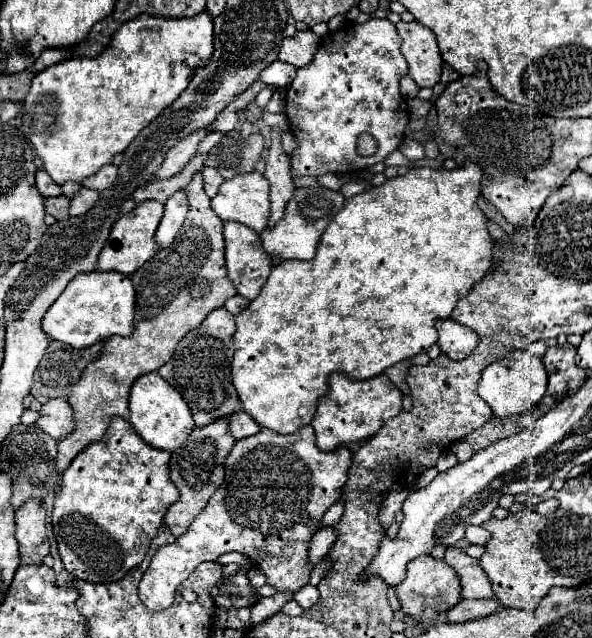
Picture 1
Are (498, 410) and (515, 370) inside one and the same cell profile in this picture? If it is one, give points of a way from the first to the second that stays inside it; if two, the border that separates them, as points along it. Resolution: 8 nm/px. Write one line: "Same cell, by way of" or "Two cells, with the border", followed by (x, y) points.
Same cell, by way of (512, 393)

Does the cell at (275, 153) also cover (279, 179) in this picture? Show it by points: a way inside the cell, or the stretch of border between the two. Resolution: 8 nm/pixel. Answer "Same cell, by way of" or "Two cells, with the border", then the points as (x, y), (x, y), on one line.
Same cell, by way of (275, 165), (281, 177)

